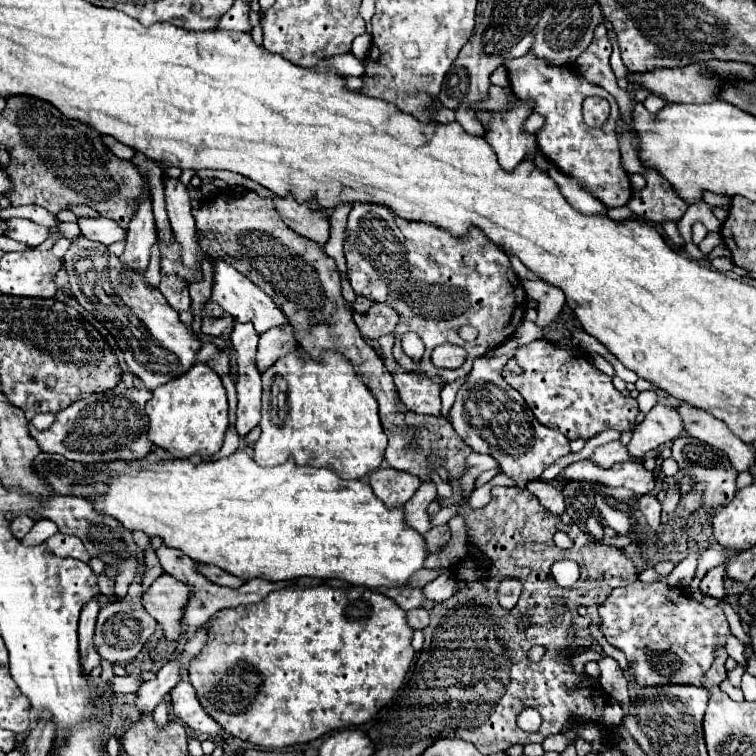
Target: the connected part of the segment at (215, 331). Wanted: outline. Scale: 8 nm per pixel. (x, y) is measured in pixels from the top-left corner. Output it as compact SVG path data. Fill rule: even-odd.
M227 314L225 317L220 319L212 319L205 318L202 321L201 331L204 334L212 335L215 337L221 336L227 329L232 330L235 321L230 314Z

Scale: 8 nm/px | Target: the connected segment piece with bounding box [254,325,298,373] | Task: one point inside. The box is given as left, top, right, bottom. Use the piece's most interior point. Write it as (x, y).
(275, 343)

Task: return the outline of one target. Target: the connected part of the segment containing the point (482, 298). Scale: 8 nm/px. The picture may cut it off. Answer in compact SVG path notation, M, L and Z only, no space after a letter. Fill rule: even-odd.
M356 203L352 205L352 211L348 215L346 223L346 245L344 245L344 255L348 263L348 279L356 295L368 297L376 303L386 303L394 307L394 311L400 315L400 321L394 331L394 357L400 363L404 371L416 371L426 377L438 377L442 383L452 383L456 379L464 379L472 371L472 361L486 353L488 349L498 347L502 341L506 341L506 329L516 321L516 327L522 323L526 307L528 307L528 297L522 289L522 283L518 275L514 273L510 259L506 253L502 253L496 245L492 245L478 229L470 229L470 233L462 239L452 237L448 231L436 227L436 225L424 225L424 223L414 223L414 221L404 221L392 213L392 209L384 205L374 205L374 203ZM462 325L472 325L478 327L480 335L476 341L466 343L460 339L458 329ZM406 331L416 331L424 345L426 353L422 361L416 365L400 347L400 339ZM442 343L454 343L460 345L468 351L466 363L456 369L438 369L430 361L430 353L436 345Z

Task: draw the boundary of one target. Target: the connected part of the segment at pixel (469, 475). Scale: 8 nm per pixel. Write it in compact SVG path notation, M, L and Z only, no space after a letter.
M472 453L468 457L468 471L464 473L464 487L466 489L474 489L474 481L476 477L486 471L486 469L498 469L498 461L490 455L480 455L480 453Z

